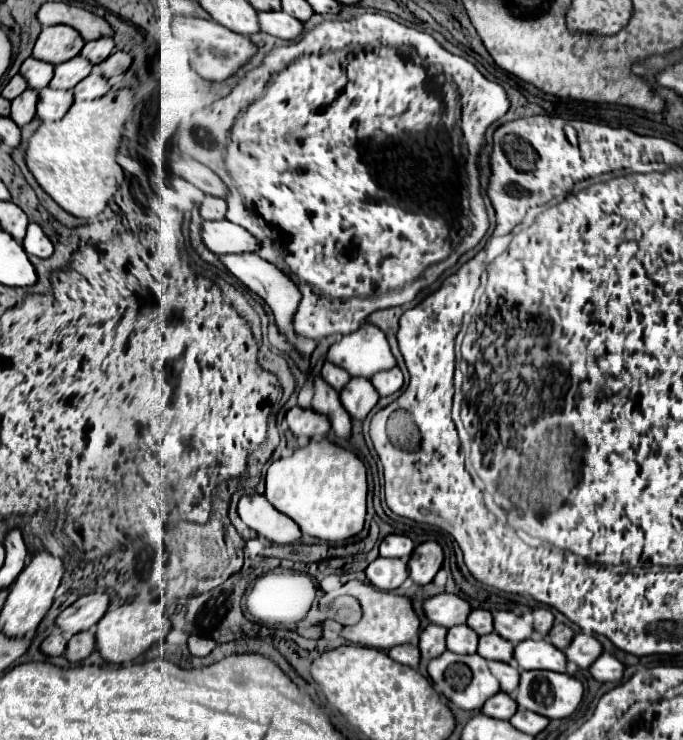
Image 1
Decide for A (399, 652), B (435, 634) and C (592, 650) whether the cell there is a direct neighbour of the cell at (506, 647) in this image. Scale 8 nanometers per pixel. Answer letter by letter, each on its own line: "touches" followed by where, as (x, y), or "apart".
A: apart
B: apart
C: apart

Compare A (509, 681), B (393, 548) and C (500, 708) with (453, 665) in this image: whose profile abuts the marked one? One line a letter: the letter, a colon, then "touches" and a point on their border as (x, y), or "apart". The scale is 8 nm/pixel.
A: touches (494, 676)
B: apart
C: touches (489, 698)

